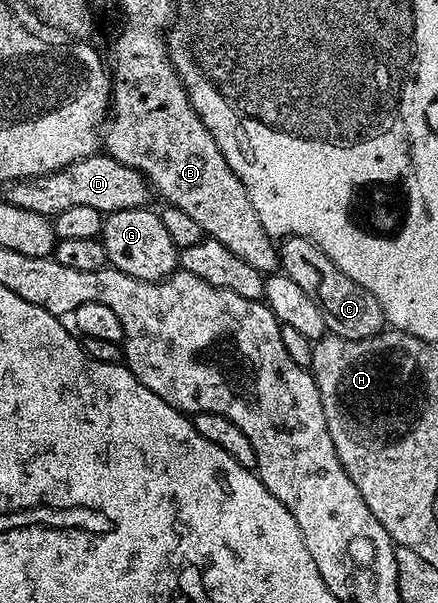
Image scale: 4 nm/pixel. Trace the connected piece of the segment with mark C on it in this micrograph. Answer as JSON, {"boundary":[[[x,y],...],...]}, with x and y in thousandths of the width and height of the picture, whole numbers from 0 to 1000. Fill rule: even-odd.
{"boundary":[[[648,393],[635,401],[637,443],[653,459],[669,463],[705,496],[715,496],[733,509],[733,522],[742,522],[749,554],[788,562],[842,562],[852,556],[877,551],[879,527],[870,502],[852,496],[852,489],[824,469],[806,469],[742,416],[733,416],[694,393]]]}

